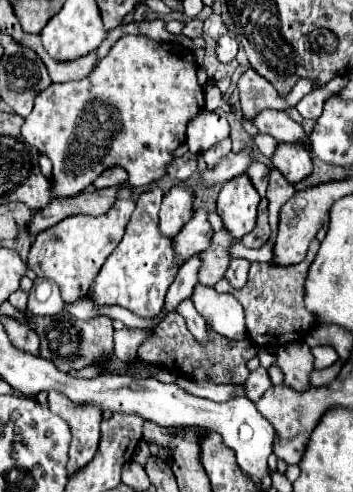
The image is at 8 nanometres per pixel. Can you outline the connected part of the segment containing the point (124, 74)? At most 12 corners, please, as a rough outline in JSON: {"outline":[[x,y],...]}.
{"outline":[[121,36],[35,98],[53,196],[167,174],[203,112],[195,54]]}

